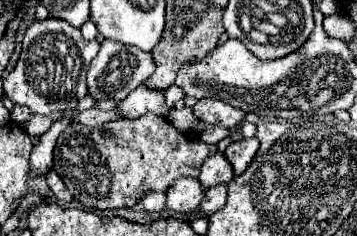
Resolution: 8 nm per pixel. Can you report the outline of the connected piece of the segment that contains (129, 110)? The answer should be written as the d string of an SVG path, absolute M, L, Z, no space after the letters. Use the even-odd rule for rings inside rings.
M144 84L138 86L136 90L132 90L132 94L128 94L128 98L124 98L116 106L116 110L126 120L140 118L146 112L154 112L158 116L166 116L168 114L168 108L164 104L164 92L148 90Z

